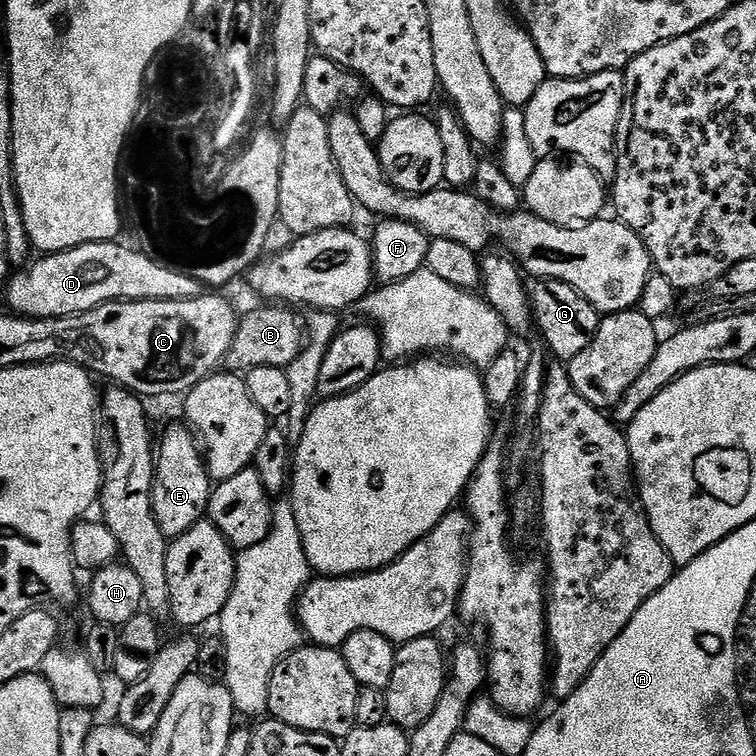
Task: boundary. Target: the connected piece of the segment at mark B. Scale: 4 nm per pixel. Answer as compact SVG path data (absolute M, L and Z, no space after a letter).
M264 306L256 308L239 317L236 322L234 342L230 342L230 350L226 364L233 373L243 374L254 370L254 366L278 366L287 370L298 358L306 343L306 328L288 306Z

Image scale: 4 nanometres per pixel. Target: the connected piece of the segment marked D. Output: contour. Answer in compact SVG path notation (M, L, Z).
M99 240L36 258L40 260L33 259L27 266L11 273L6 289L8 304L12 307L9 309L15 315L30 320L56 320L59 316L78 316L112 300L189 300L201 295L202 285L187 272L171 263L163 264L163 259L155 260L155 255L147 256L136 248L127 248L120 243L116 240Z

